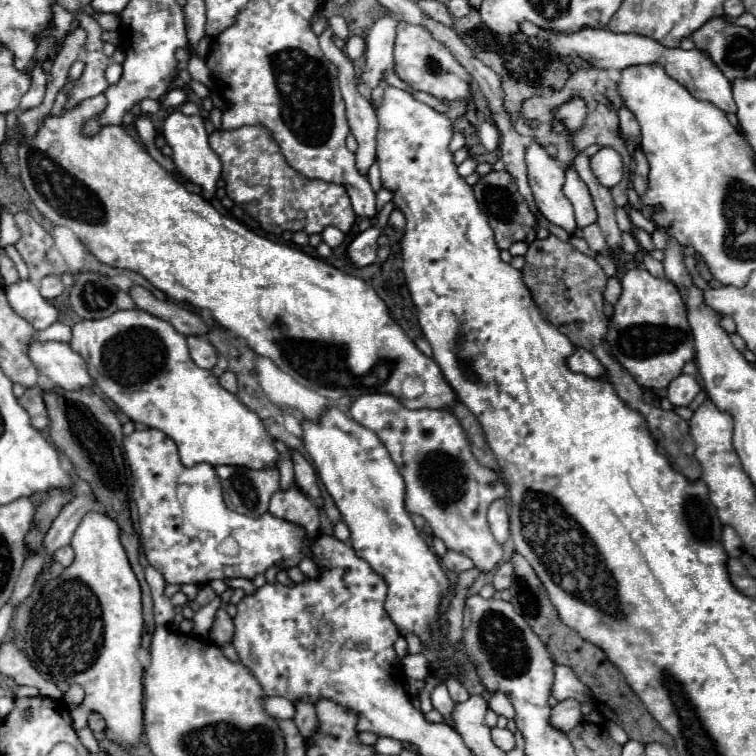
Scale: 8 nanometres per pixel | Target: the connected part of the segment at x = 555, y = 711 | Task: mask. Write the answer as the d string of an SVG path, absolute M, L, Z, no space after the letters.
M564 699L556 707L552 707L550 723L554 727L558 727L560 731L568 733L580 721L582 721L582 711L580 711L580 703L576 699Z

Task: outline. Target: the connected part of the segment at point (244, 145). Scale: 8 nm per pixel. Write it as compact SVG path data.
M244 125L232 131L214 131L210 135L210 147L222 161L222 177L226 181L226 195L244 209L252 219L258 219L262 229L270 235L282 235L284 231L322 233L334 225L348 233L356 221L350 205L350 197L342 185L308 179L294 171L270 131L262 125Z

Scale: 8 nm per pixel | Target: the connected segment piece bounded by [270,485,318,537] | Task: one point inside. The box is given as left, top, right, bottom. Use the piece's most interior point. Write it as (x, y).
(292, 505)

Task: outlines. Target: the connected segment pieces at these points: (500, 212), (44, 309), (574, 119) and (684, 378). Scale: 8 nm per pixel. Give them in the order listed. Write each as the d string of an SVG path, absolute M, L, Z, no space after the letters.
M490 171L488 175L482 175L482 179L474 185L474 195L480 203L480 207L486 211L490 225L496 233L496 243L500 249L508 249L514 241L526 241L532 243L536 237L536 217L530 211L530 207L526 205L524 197L518 193L516 181L510 173L506 171Z
M18 279L10 287L4 289L10 307L16 315L24 317L36 331L42 331L56 323L58 311L52 307L50 301L46 301L36 283L30 279Z
M572 99L556 111L554 129L564 133L576 133L586 119L586 105L582 99Z
M680 373L668 385L668 399L672 401L674 407L686 407L700 391L702 391L702 387L696 383L696 379L692 375Z

